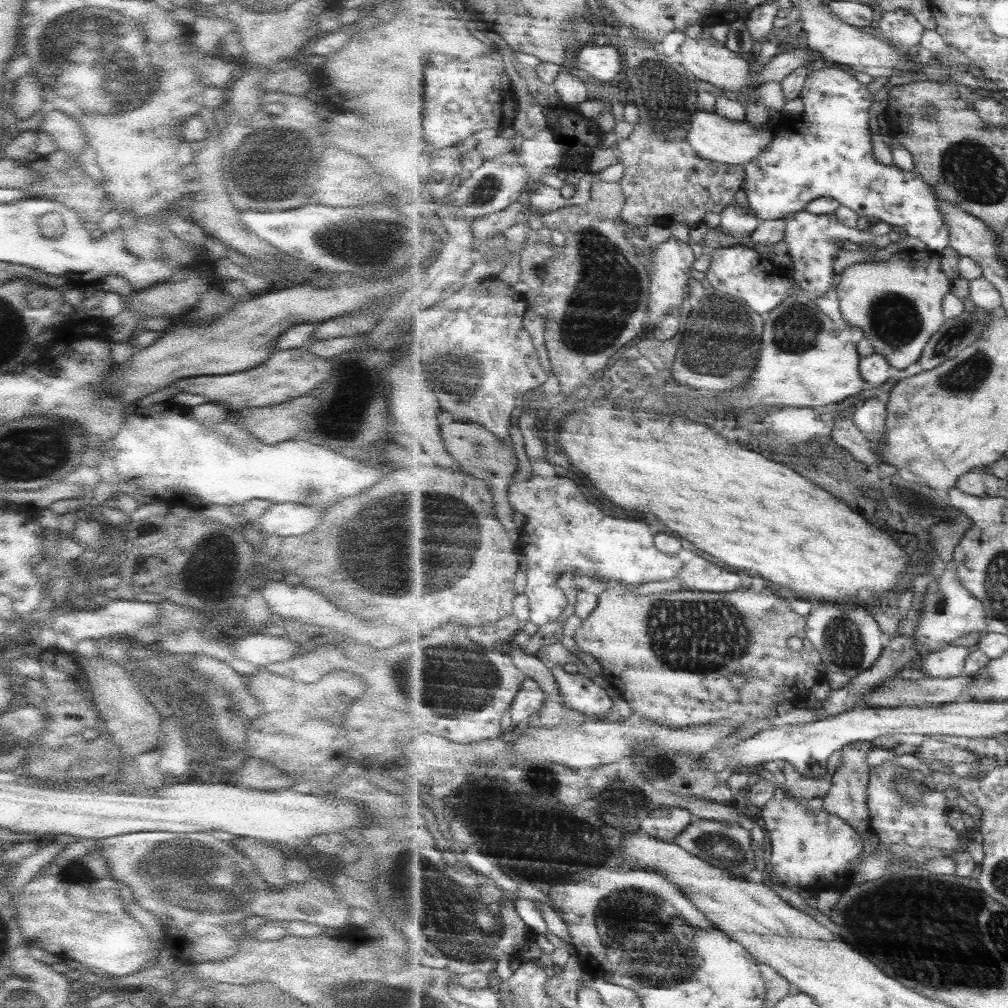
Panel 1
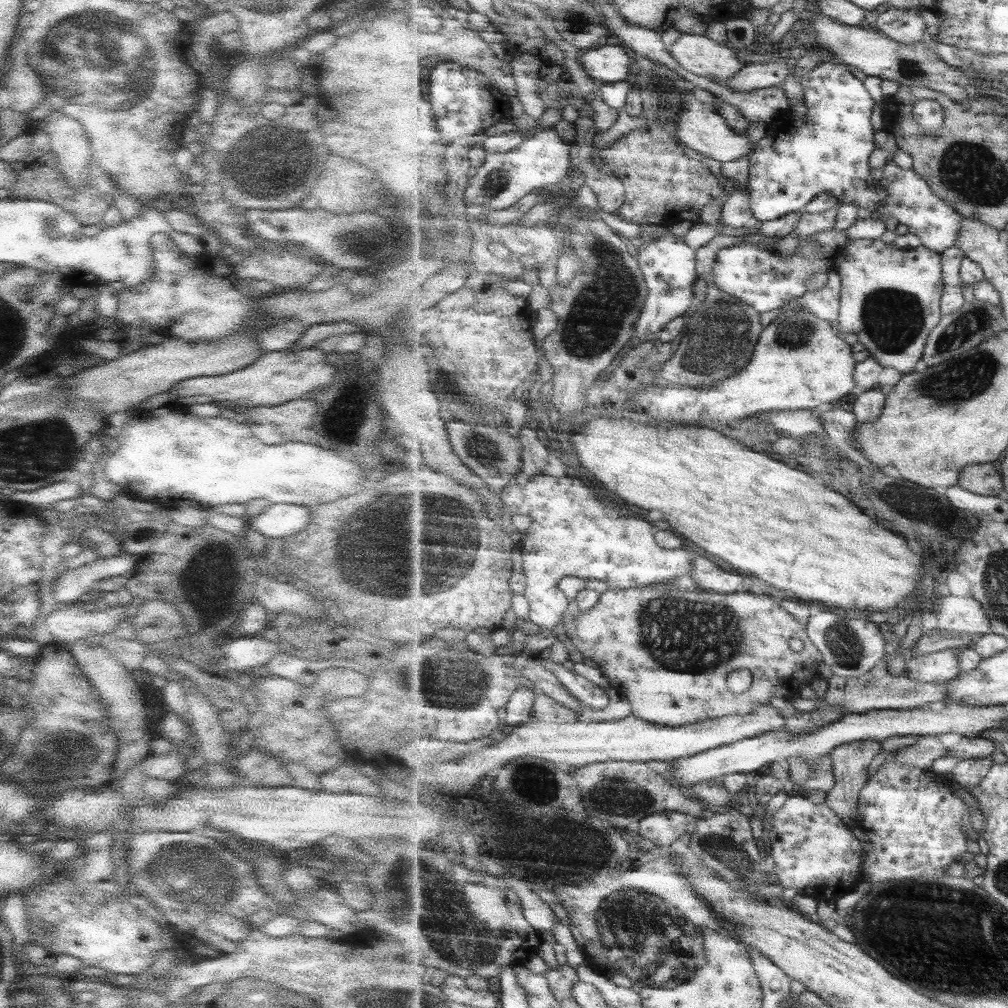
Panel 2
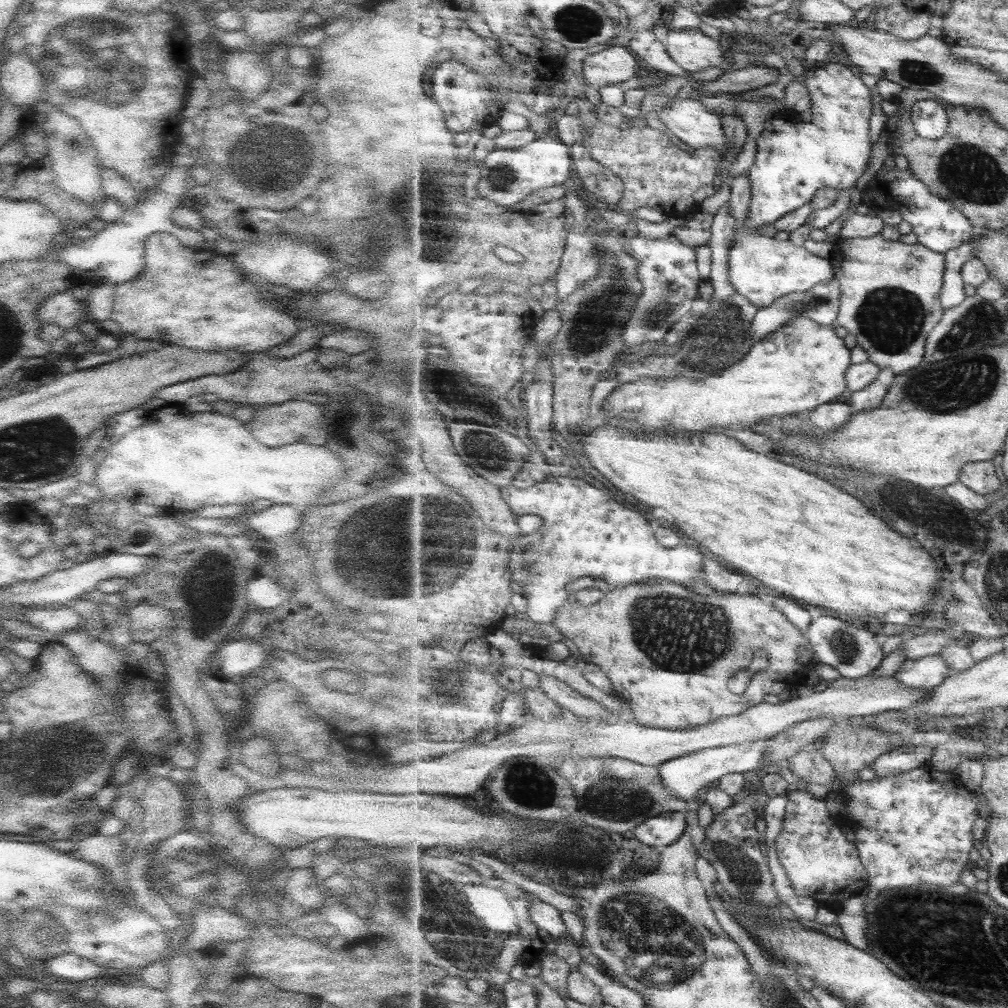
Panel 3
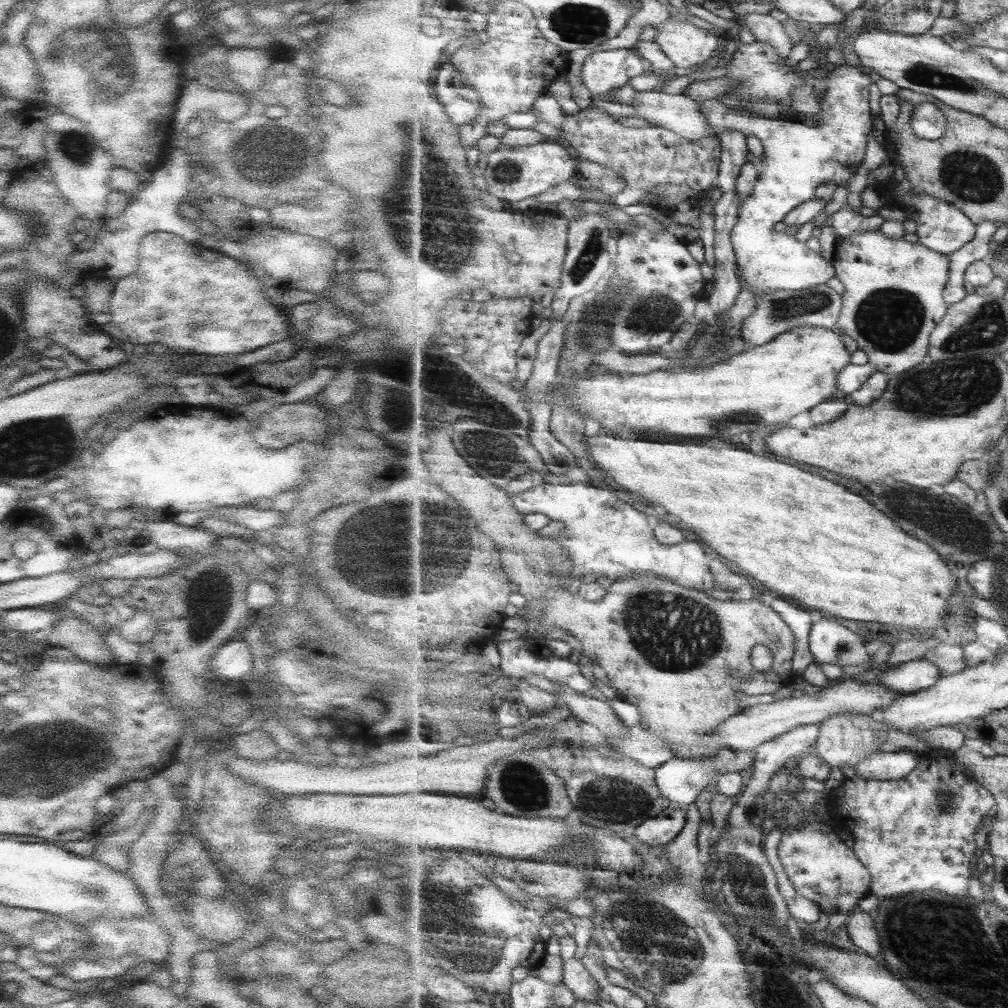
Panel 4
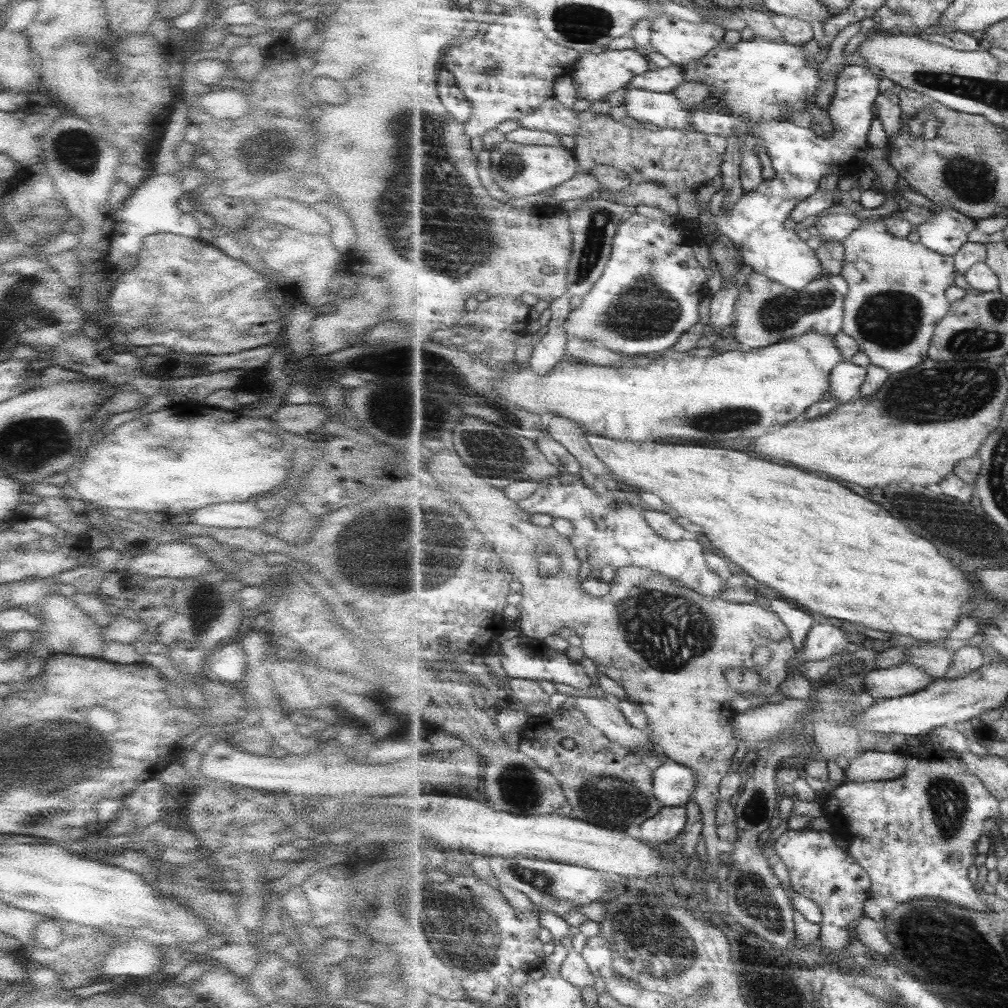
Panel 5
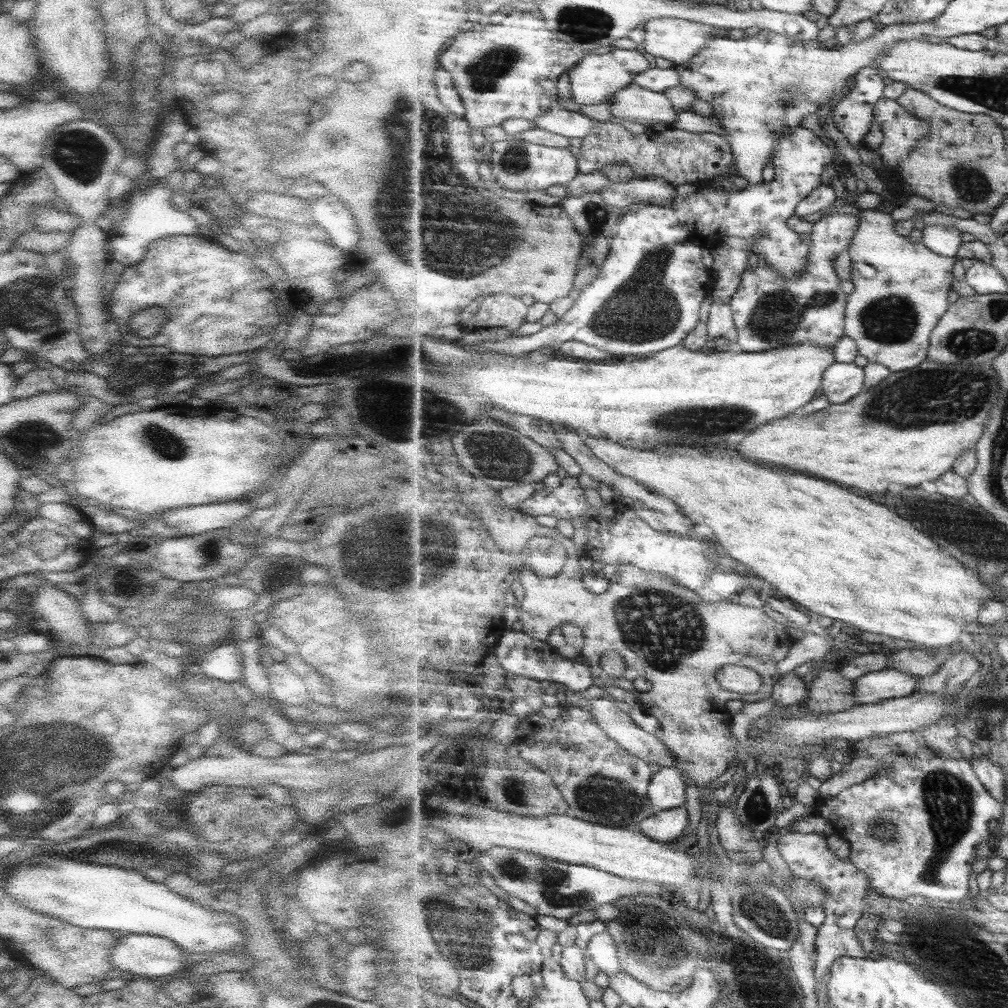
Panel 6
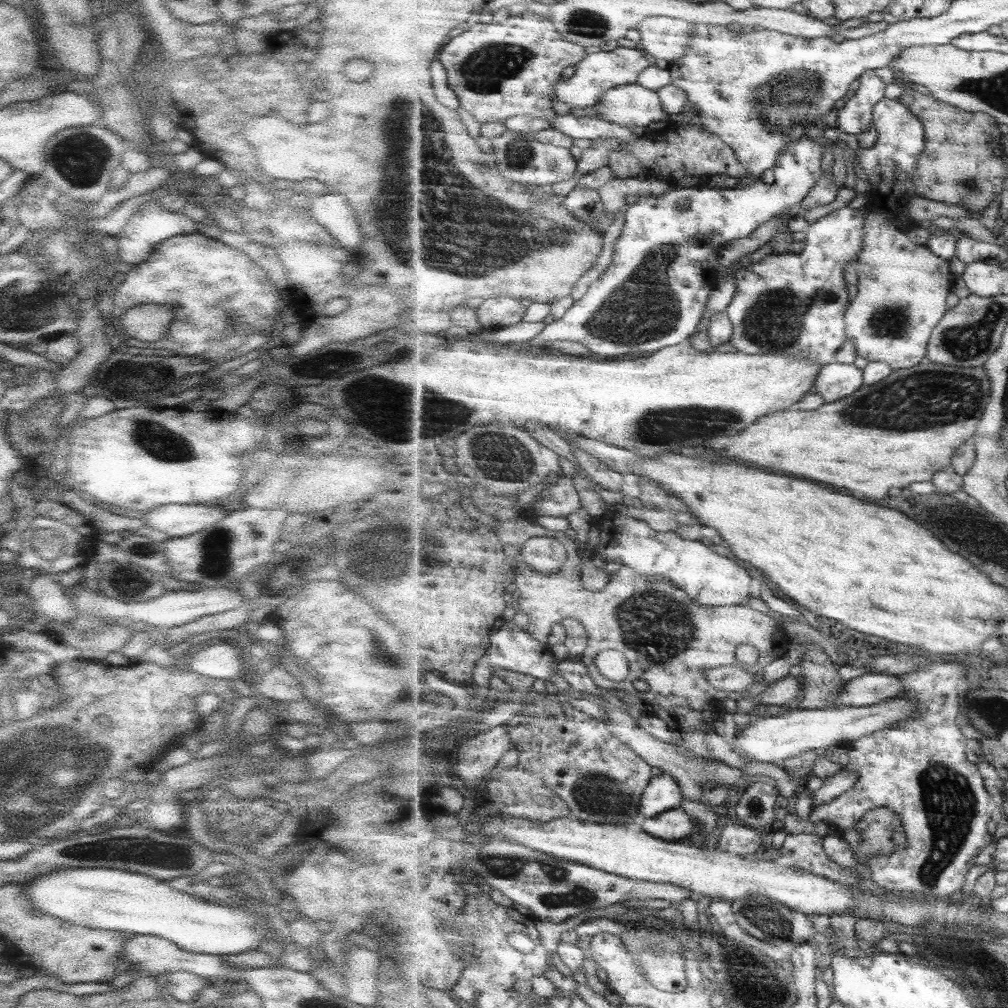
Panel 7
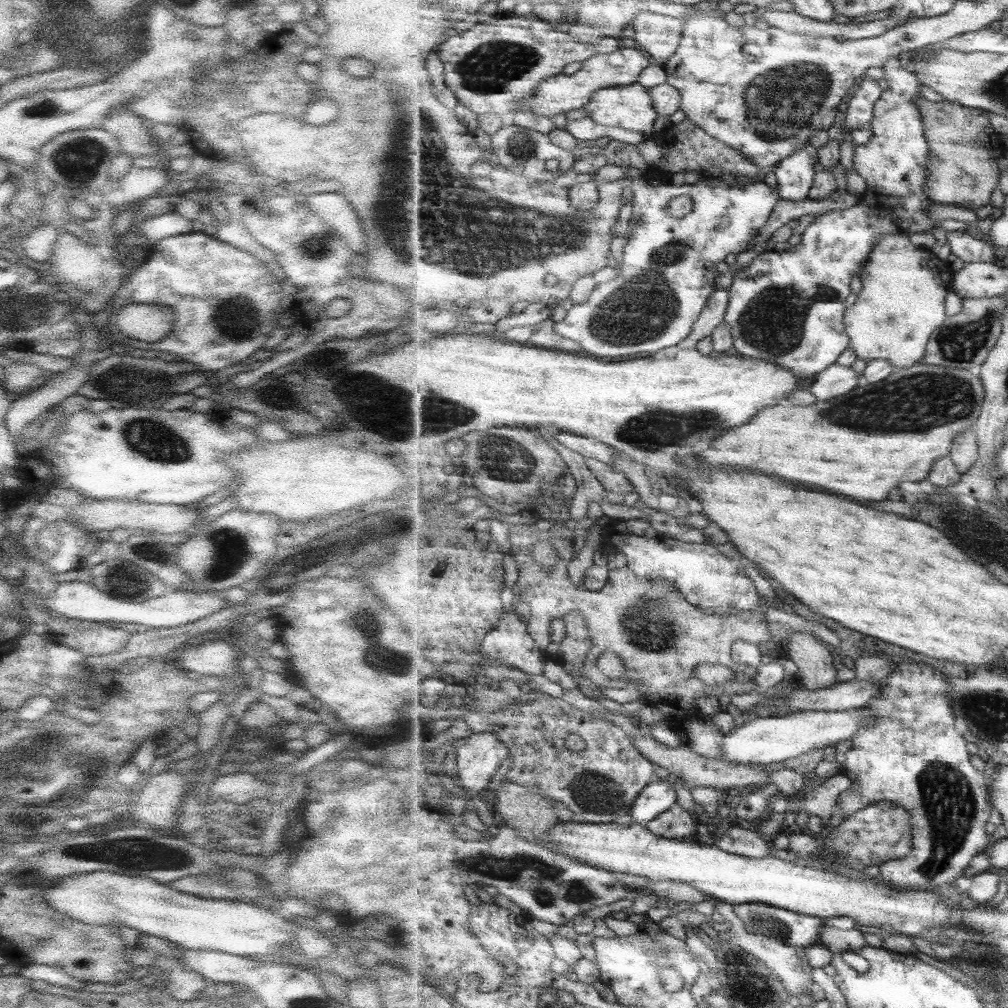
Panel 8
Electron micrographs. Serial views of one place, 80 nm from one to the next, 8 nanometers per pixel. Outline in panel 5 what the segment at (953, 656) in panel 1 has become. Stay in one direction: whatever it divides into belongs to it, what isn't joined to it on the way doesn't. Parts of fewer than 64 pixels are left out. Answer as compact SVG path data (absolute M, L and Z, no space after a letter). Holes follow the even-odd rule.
M901 663L890 669L869 670L865 675L865 691L876 700L879 697L907 696L926 689L935 680L928 672L911 663Z

